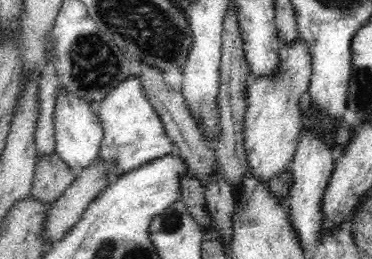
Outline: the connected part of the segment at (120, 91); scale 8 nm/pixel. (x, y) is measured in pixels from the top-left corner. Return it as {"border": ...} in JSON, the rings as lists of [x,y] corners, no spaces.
{"border":[[[131,75],[101,99],[98,117],[102,124],[102,142],[96,162],[110,164],[106,180],[115,182],[123,173],[135,170],[156,158],[175,153],[175,144],[165,132],[165,125],[143,91],[137,75]]]}

